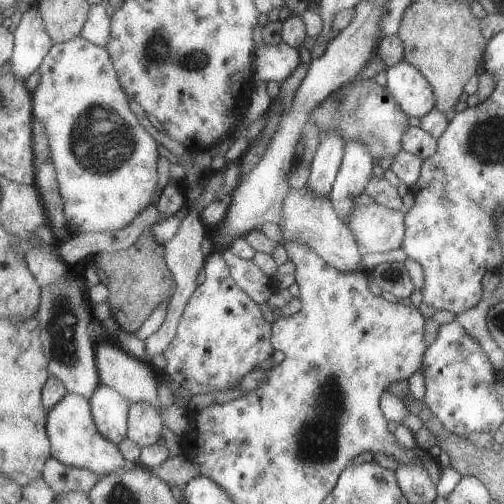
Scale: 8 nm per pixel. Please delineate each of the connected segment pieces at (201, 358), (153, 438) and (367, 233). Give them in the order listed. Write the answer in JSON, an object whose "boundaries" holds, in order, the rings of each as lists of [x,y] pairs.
{"boundaries":[[[[213,248],[205,258],[203,266],[204,280],[195,287],[184,306],[183,314],[175,329],[175,338],[171,339],[169,346],[163,351],[162,356],[166,364],[160,372],[175,384],[189,390],[192,395],[231,388],[233,384],[237,384],[239,378],[255,369],[257,364],[271,358],[274,352],[271,348],[271,324],[263,319],[258,304],[235,284],[225,260],[221,258],[220,251]]],[[[147,402],[129,403],[126,416],[126,438],[143,447],[159,442],[163,428],[159,411]]],[[[377,203],[357,205],[347,224],[362,253],[389,252],[401,248],[404,214]]]]}

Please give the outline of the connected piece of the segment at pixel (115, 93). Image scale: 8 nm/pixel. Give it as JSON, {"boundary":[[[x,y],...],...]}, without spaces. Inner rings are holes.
{"boundary":[[[78,35],[71,40],[62,43],[52,43],[51,48],[43,57],[38,68],[39,83],[35,86],[32,94],[32,111],[33,116],[43,124],[43,130],[47,134],[47,140],[50,152],[51,166],[55,170],[55,180],[57,181],[57,190],[61,197],[65,224],[73,230],[73,232],[115,232],[125,228],[129,222],[137,216],[138,212],[145,210],[147,206],[153,206],[158,197],[155,196],[155,188],[157,188],[157,168],[156,162],[159,158],[157,145],[155,140],[141,127],[133,112],[129,110],[128,97],[123,94],[121,86],[117,80],[115,68],[109,58],[107,50],[100,46],[95,46],[91,42],[87,42],[83,37]]]}

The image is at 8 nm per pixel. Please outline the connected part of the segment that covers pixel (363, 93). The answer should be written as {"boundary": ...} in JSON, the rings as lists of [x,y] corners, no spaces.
{"boundary":[[[357,80],[342,85],[333,94],[323,98],[323,102],[319,102],[307,116],[306,124],[315,126],[319,137],[327,130],[337,130],[344,144],[357,140],[369,150],[373,158],[381,160],[391,158],[402,149],[401,137],[410,127],[408,119],[385,86],[379,86],[373,80]]]}

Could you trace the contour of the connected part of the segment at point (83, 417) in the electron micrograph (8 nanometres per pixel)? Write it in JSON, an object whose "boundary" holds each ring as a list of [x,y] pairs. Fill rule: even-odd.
{"boundary":[[[67,393],[55,406],[46,411],[46,435],[50,444],[50,456],[65,466],[91,470],[95,474],[108,475],[117,471],[132,468],[133,464],[127,462],[117,446],[103,438],[97,432],[91,416],[89,401],[77,394]]]}

